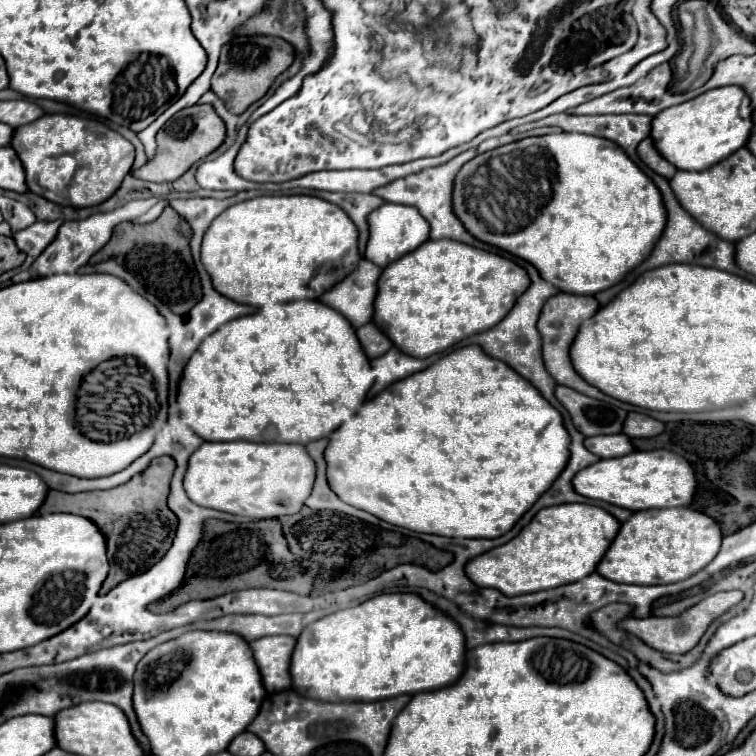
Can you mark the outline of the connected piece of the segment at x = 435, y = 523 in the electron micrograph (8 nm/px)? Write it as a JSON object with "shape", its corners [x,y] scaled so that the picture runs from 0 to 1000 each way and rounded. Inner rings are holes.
{"shape":[[[619,456],[619,459],[606,459],[606,462],[601,462],[601,464],[595,464],[595,467],[593,467],[593,470],[587,470],[587,472],[585,472],[585,475],[579,475],[579,478],[577,478],[577,480],[571,480],[571,483],[569,483],[569,485],[563,485],[563,491],[553,491],[553,496],[542,496],[542,499],[537,499],[537,501],[529,501],[529,504],[526,504],[526,507],[519,507],[519,509],[516,509],[516,512],[511,512],[511,517],[503,517],[503,520],[500,520],[500,522],[497,522],[497,525],[495,525],[495,526],[493,526],[493,528],[487,528],[487,526],[485,526],[485,520],[484,520],[484,528],[481,528],[481,530],[479,530],[479,533],[476,533],[476,536],[474,536],[474,538],[471,538],[471,544],[468,544],[468,546],[463,546],[463,549],[460,549],[460,552],[458,552],[458,554],[455,554],[455,557],[452,557],[452,562],[450,562],[450,565],[447,565],[447,567],[444,567],[444,570],[442,570],[442,573],[439,573],[439,575],[437,575],[437,578],[434,578],[434,591],[431,591],[431,597],[429,597],[429,607],[431,607],[431,615],[434,615],[434,618],[431,618],[431,631],[434,631],[434,642],[437,642],[437,647],[439,647],[439,649],[442,649],[442,652],[444,652],[444,655],[447,655],[447,657],[450,657],[450,660],[452,660],[452,663],[455,663],[455,665],[460,665],[460,668],[466,668],[466,671],[471,671],[471,673],[479,673],[479,676],[484,676],[484,679],[489,679],[489,681],[495,681],[495,684],[500,684],[500,687],[505,687],[505,689],[511,689],[511,692],[519,692],[519,694],[526,694],[526,697],[537,697],[537,700],[542,700],[542,702],[553,702],[553,705],[571,705],[571,708],[587,708],[587,710],[624,710],[624,713],[630,713],[630,710],[646,710],[646,713],[648,713],[648,710],[661,710],[661,708],[667,708],[667,705],[669,705],[669,702],[675,702],[675,700],[677,700],[677,694],[680,694],[680,692],[683,692],[683,689],[685,689],[685,687],[688,687],[688,684],[690,684],[690,681],[693,681],[693,679],[696,679],[696,676],[698,676],[698,673],[701,673],[701,671],[704,671],[704,668],[706,668],[706,663],[709,663],[709,660],[712,660],[712,657],[714,657],[714,655],[717,655],[717,652],[720,652],[720,649],[722,649],[722,647],[725,647],[725,644],[728,644],[728,642],[730,642],[730,636],[733,636],[733,634],[735,634],[735,631],[738,631],[738,628],[741,628],[741,623],[743,623],[743,620],[746,620],[746,618],[749,618],[749,610],[751,610],[751,602],[754,602],[754,599],[751,599],[751,586],[754,586],[754,578],[751,578],[751,573],[749,573],[749,567],[746,567],[746,562],[743,562],[743,552],[741,552],[741,546],[738,546],[738,544],[735,544],[735,541],[733,541],[733,538],[730,538],[730,536],[728,536],[728,533],[725,533],[725,530],[722,530],[722,528],[720,528],[720,525],[717,525],[717,522],[714,522],[714,520],[712,520],[712,517],[709,517],[709,512],[706,512],[706,509],[701,509],[701,507],[696,507],[696,504],[693,504],[693,501],[688,501],[688,496],[685,496],[685,493],[683,493],[683,491],[680,491],[680,488],[677,488],[677,485],[669,485],[669,480],[664,480],[664,478],[656,478],[656,475],[651,475],[651,472],[643,472],[643,470],[640,470],[640,464],[638,464],[638,462],[635,462],[635,459],[632,459],[632,456]]]}

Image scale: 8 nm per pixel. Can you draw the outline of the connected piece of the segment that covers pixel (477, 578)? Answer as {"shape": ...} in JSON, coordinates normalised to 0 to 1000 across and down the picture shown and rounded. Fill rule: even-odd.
{"shape":[[[749,665],[720,671],[680,713],[622,739],[616,761],[627,774],[659,779],[672,790],[751,774],[788,755],[817,700],[815,684],[788,668]]]}

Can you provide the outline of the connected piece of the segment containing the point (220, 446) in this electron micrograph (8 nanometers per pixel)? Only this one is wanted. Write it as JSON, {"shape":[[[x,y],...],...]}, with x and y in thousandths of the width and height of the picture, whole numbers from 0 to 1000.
{"shape":[[[331,583],[267,586],[251,602],[243,649],[267,671],[333,687],[362,687],[397,676],[413,649],[415,631],[418,615],[399,589]]]}

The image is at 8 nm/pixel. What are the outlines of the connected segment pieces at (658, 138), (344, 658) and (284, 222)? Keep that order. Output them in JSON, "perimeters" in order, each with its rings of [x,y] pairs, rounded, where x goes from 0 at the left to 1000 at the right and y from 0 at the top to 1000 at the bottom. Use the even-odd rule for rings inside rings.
{"perimeters":[[[[950,115],[873,147],[860,168],[865,194],[884,216],[905,226],[929,226],[987,192],[995,173],[995,142],[979,115]]],[[[497,787],[471,803],[450,806],[410,824],[399,840],[392,843],[389,866],[384,874],[384,896],[389,903],[386,911],[407,925],[426,925],[434,930],[505,927],[526,919],[550,919],[598,906],[614,888],[614,864],[616,856],[606,827],[553,787]]],[[[349,258],[312,269],[280,292],[265,327],[265,348],[275,358],[280,380],[291,390],[333,406],[421,396],[429,385],[458,369],[471,356],[474,345],[474,306],[463,287],[450,274],[407,258]]]]}

